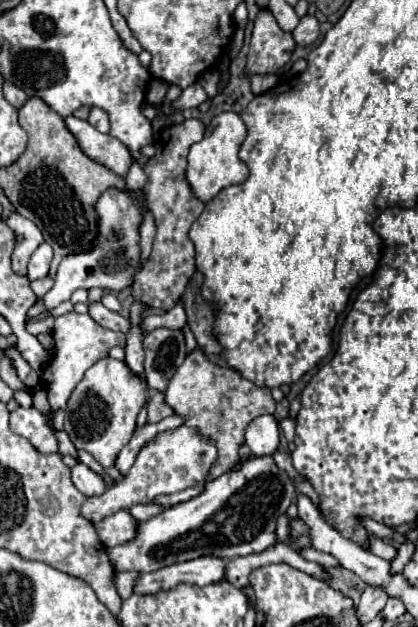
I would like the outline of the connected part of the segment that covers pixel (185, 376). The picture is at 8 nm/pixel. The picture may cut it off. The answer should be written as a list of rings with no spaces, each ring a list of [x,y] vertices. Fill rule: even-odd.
[[[196,347],[190,355],[186,355],[184,363],[178,367],[174,377],[170,379],[166,391],[166,403],[186,417],[186,425],[200,427],[204,435],[208,435],[218,447],[218,461],[212,467],[208,479],[222,475],[232,469],[238,461],[238,447],[244,443],[244,431],[254,417],[264,413],[274,413],[276,401],[268,387],[258,387],[252,381],[244,379],[238,371],[230,371],[228,367],[220,367],[210,361],[202,347]]]

